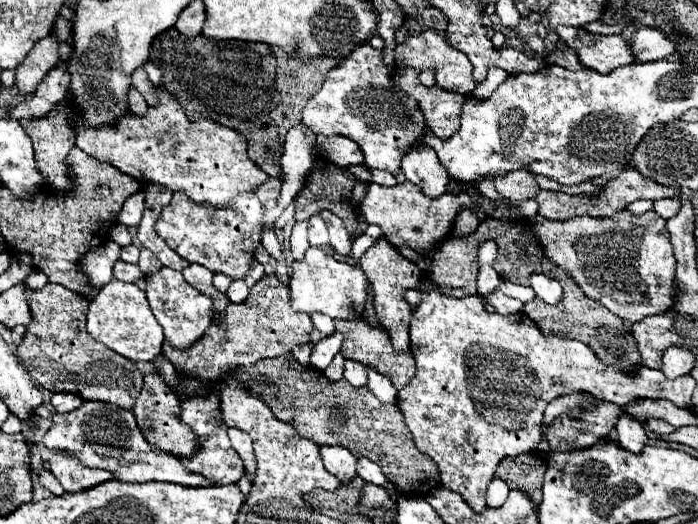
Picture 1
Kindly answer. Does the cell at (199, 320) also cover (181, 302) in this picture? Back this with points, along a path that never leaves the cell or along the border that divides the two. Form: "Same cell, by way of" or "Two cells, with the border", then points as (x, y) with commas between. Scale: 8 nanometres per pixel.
Same cell, by way of (190, 312)

